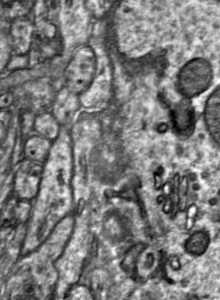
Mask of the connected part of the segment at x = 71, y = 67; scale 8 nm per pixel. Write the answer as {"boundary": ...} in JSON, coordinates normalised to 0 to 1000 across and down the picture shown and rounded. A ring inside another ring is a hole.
{"boundary":[[[400,150],[364,157],[291,233],[286,273],[318,303],[364,313],[414,280],[436,233],[436,190]]]}

